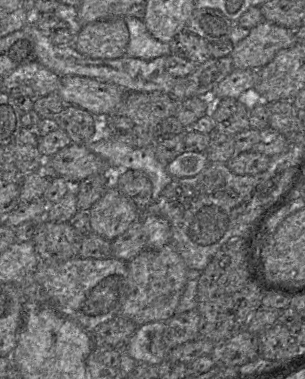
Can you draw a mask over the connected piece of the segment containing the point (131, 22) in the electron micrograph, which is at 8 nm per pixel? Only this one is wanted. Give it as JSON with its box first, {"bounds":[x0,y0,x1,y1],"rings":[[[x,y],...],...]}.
{"bounds":[125,16,170,60],"rings":[[[125,16],[125,22],[129,30],[129,43],[126,56],[151,60],[170,54],[169,44],[154,38],[147,30],[142,19]]]}

